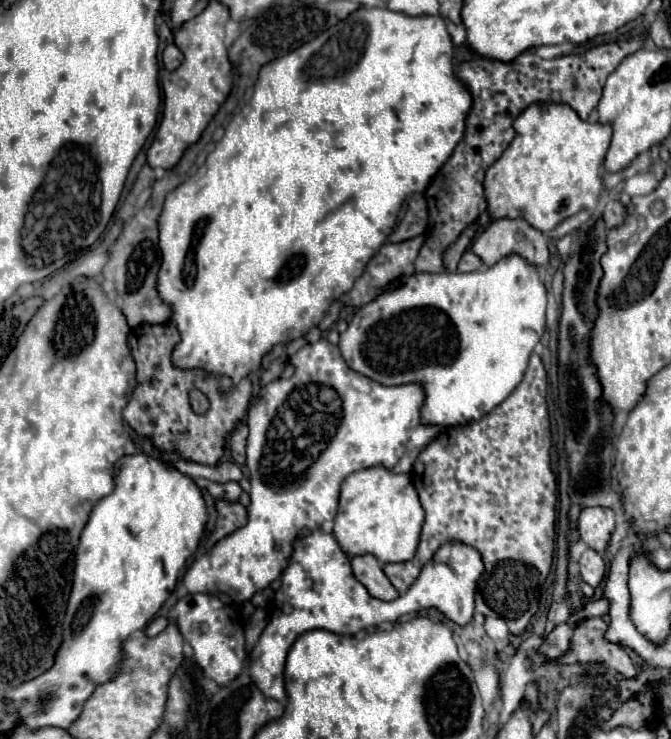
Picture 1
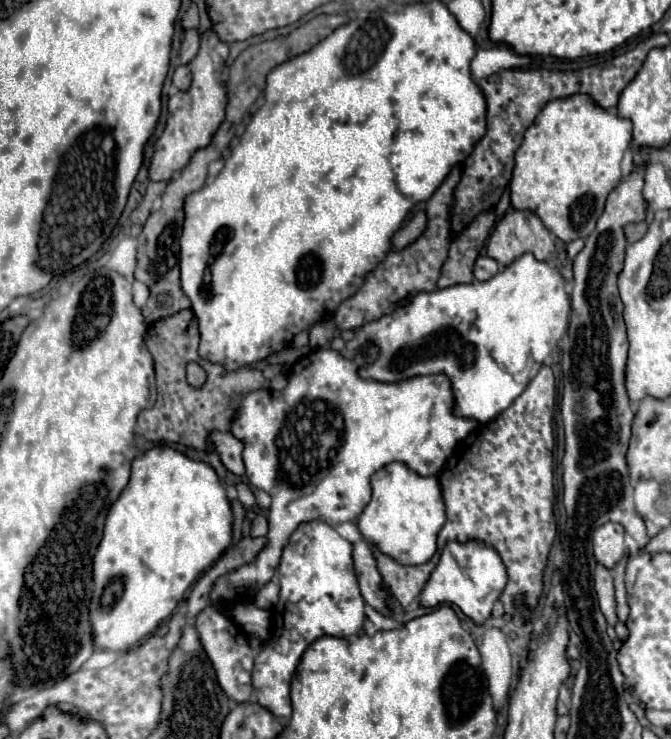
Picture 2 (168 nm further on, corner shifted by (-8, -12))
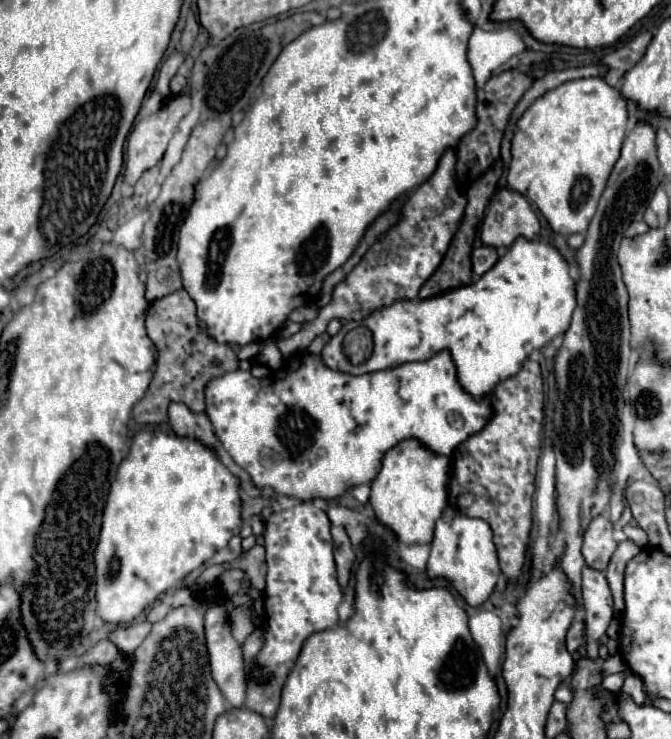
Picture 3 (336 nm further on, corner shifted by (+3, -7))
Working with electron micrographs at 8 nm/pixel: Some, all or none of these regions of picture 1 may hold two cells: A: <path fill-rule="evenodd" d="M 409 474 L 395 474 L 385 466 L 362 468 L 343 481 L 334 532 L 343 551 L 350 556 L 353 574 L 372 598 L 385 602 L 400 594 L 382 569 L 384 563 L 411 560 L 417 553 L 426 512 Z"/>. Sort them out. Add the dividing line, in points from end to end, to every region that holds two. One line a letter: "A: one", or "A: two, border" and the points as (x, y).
A: two, border (350, 557), (356, 553), (369, 552), (382, 564)

